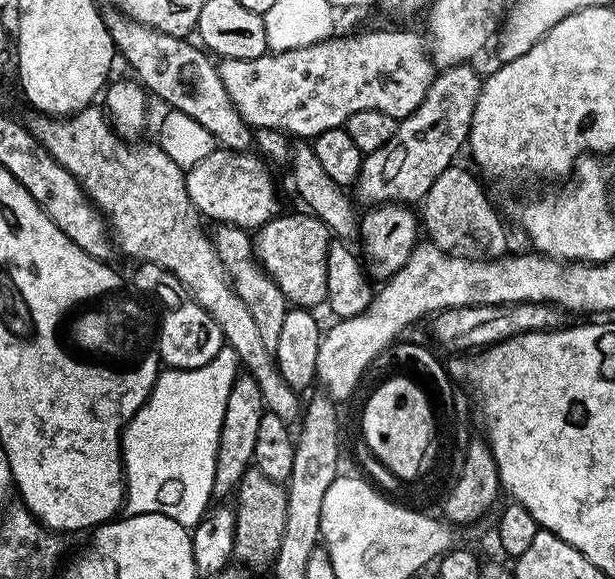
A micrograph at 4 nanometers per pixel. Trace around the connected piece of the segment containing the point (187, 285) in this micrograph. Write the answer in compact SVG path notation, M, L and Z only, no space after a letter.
M91 105L65 117L39 113L31 116L31 119L28 119L30 132L36 137L36 141L40 141L40 145L44 145L44 149L48 149L48 153L52 153L57 163L64 165L64 169L68 169L68 173L76 177L90 202L102 212L117 250L131 255L134 261L155 263L175 275L185 294L195 299L212 316L216 325L220 325L225 346L237 353L239 364L252 376L256 385L260 385L266 410L276 413L280 421L291 425L297 424L304 411L303 400L298 400L301 399L299 392L290 387L288 381L284 381L284 377L280 377L280 369L274 360L273 351L269 351L264 346L264 341L260 341L260 333L256 329L252 313L248 313L248 307L244 305L244 301L240 301L240 297L230 285L230 277L216 253L213 238L207 232L206 235L202 232L204 219L188 197L186 171L183 167L176 165L176 161L172 161L172 157L168 157L168 153L164 153L157 142L139 142L137 145L131 145L118 135L101 106Z

